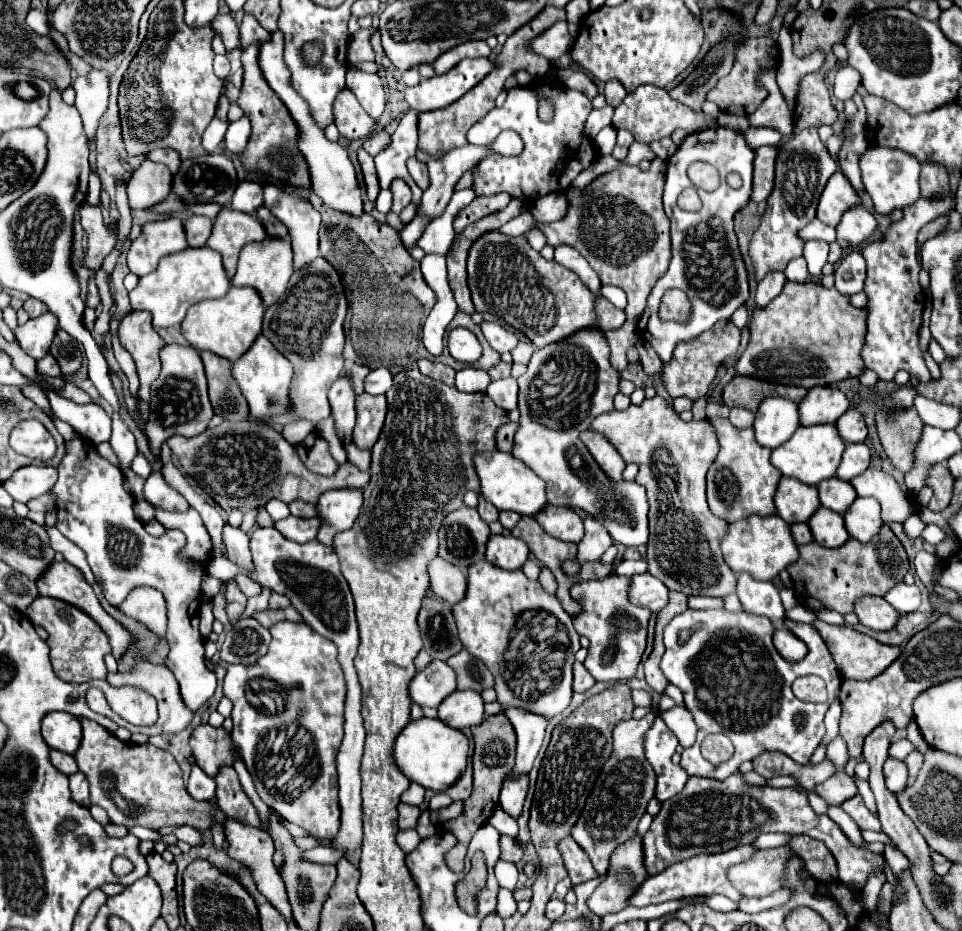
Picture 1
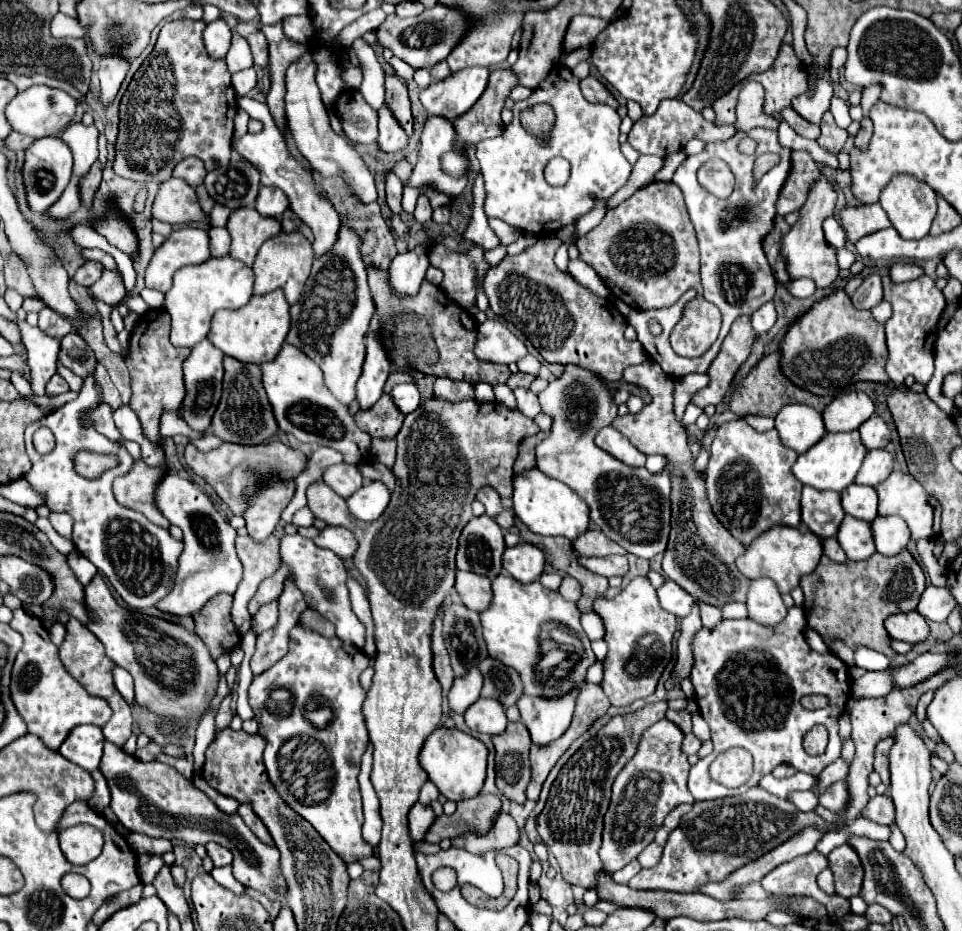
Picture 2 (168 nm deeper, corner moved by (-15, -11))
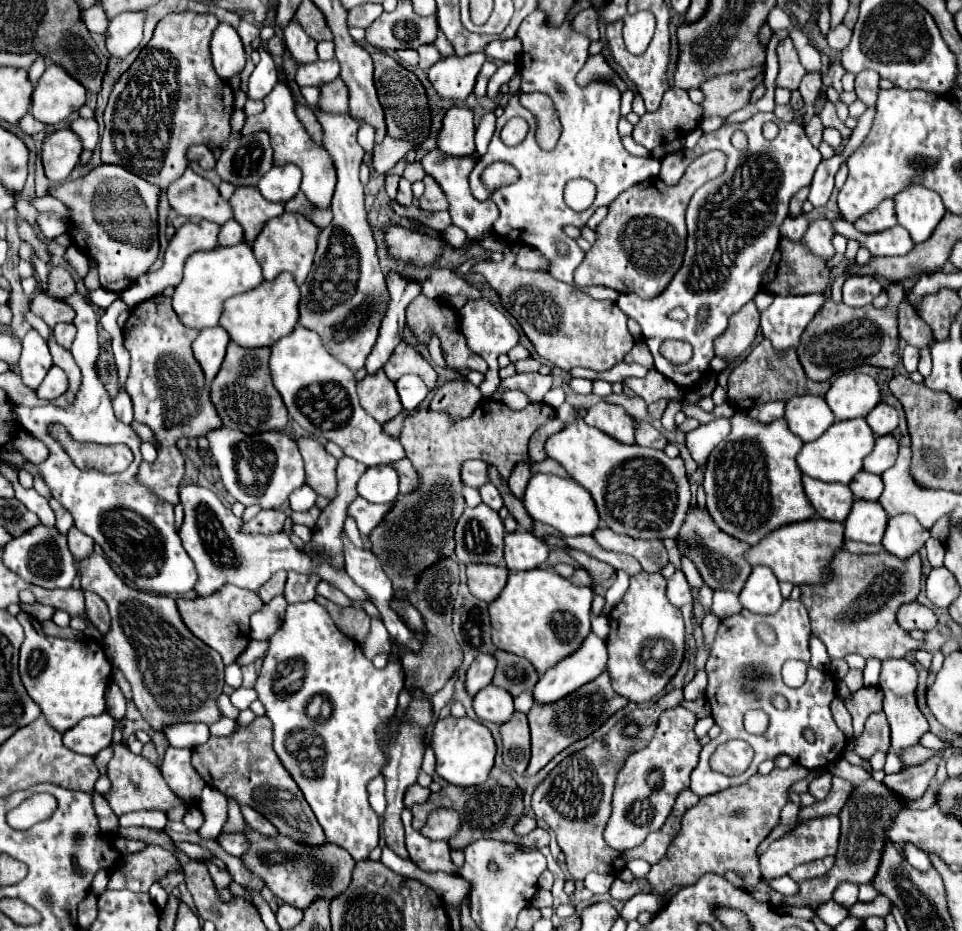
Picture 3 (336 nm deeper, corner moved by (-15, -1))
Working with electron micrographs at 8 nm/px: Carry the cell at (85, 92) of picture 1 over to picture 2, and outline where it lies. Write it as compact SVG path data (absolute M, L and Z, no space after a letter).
M104 55L100 59L100 69L98 69L98 75L100 75L100 95L102 95L102 103L104 105L110 105L114 95L118 93L126 73L128 73L128 59L120 59L116 55Z

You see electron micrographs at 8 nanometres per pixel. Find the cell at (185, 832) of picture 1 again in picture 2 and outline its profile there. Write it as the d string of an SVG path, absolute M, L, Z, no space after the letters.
M208 843L206 849L208 849L208 857L214 861L216 867L230 865L232 859L234 859L234 857L232 857L232 851L228 851L226 847L220 847L220 845L216 845L216 843Z

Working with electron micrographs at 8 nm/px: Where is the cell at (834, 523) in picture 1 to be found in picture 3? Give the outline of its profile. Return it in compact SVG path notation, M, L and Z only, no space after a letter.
M854 501L848 519L844 521L844 537L870 545L880 545L888 515L878 501Z

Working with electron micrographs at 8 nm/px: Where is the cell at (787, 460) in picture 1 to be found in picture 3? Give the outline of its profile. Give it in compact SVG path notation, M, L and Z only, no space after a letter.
M864 419L836 421L834 425L828 427L828 431L822 437L818 437L816 441L804 443L796 461L804 475L810 475L814 479L828 481L828 483L848 483L862 469L862 461L872 451L872 447L874 447L874 435L868 429Z

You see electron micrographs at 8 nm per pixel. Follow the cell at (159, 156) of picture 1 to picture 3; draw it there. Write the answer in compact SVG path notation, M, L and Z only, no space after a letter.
M192 145L188 149L188 161L196 161L202 169L214 169L216 159L206 145Z

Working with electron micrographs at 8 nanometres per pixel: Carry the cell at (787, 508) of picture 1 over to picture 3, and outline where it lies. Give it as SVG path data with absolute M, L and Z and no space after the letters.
M808 475L802 477L802 483L804 483L806 497L812 503L818 517L822 517L826 521L844 523L844 519L848 517L850 507L854 503L854 497L852 497L852 491L848 489L848 485L818 481Z

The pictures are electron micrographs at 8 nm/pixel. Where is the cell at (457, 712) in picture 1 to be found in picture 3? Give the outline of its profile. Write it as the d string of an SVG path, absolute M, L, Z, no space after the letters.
M488 685L488 687L484 687L482 691L476 693L474 711L476 711L478 719L502 725L514 713L512 695L508 691L504 691L504 689L500 689L500 687Z

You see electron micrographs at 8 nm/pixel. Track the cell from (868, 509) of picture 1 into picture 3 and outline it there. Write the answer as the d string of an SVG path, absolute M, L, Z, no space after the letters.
M894 515L888 519L882 545L896 557L910 557L924 547L930 531L926 531L912 515Z

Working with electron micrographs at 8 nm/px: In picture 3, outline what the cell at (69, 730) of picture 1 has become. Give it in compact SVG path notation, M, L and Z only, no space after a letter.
M110 713L86 717L84 721L68 729L68 733L64 733L64 745L74 753L94 757L112 743L112 729L114 717Z

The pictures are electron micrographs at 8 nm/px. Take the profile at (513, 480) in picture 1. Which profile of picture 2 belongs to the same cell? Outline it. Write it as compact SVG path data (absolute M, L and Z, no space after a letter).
M530 469L526 473L520 473L514 477L514 495L512 495L512 509L520 517L520 521L538 535L554 535L554 537L566 537L574 541L584 531L588 531L590 515L588 505L584 505L584 499L580 499L568 485L564 485L558 479L552 479L544 475L538 469Z

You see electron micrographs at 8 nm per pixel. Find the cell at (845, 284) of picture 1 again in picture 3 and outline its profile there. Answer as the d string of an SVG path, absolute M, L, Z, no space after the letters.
M856 275L848 279L842 287L844 303L850 307L864 307L882 291L882 285L876 275Z

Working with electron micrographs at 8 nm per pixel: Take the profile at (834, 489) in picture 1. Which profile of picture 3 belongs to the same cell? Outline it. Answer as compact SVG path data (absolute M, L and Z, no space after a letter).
M860 471L856 473L856 477L850 481L848 485L854 493L856 499L864 499L864 501L876 501L882 493L882 479L880 475L872 475L868 471Z

